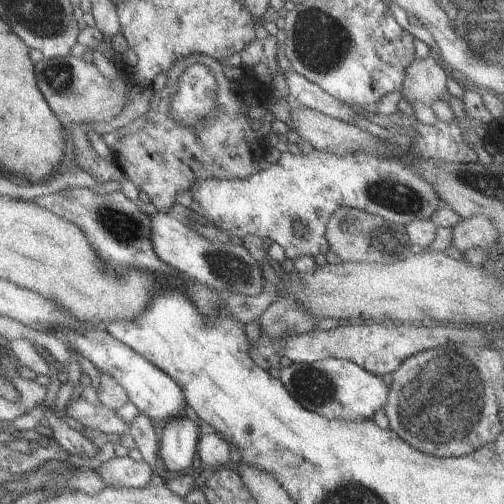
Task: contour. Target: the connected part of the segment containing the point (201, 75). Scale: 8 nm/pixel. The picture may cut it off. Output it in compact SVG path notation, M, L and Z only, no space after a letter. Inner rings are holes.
M190 62L177 76L175 94L169 102L169 112L179 126L191 128L203 116L211 114L215 94L215 76L207 70L207 66Z

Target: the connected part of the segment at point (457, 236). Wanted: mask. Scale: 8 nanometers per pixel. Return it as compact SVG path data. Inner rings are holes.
M485 216L460 218L452 228L449 245L461 253L469 248L477 248L477 246L486 249L497 243L495 224L491 224L491 220L487 220Z

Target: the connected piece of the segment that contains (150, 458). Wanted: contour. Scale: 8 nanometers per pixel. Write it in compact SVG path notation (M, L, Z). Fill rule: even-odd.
M139 413L131 422L126 432L135 443L145 464L153 467L156 480L161 480L161 468L158 458L158 439L153 432L151 418Z

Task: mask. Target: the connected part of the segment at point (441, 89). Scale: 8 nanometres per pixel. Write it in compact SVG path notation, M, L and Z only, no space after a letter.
M431 56L414 58L413 62L409 62L409 68L403 70L400 98L407 101L409 108L417 108L423 104L431 106L437 100L449 105L451 94L446 88L448 77L444 65Z

